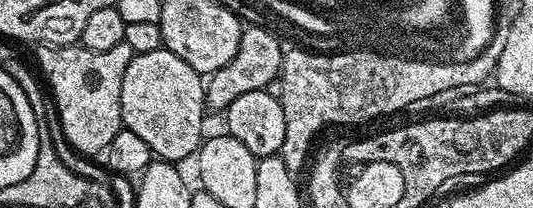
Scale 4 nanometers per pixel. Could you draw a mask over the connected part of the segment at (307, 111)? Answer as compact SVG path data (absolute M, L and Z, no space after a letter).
M497 31L486 49L469 62L447 63L414 59L412 56L403 56L400 61L396 61L391 54L384 58L368 53L356 53L347 57L306 57L301 50L294 51L290 56L288 54L282 58L279 78L283 87L283 95L279 100L283 107L283 119L287 123L280 157L291 173L300 174L300 169L302 172L306 168L310 156L309 144L313 145L315 141L313 136L325 129L327 121L371 117L381 110L405 105L406 102L413 101L414 97L428 93L439 95L439 91L447 91L451 87L480 87L488 77L490 80L496 74L504 42L505 33Z

